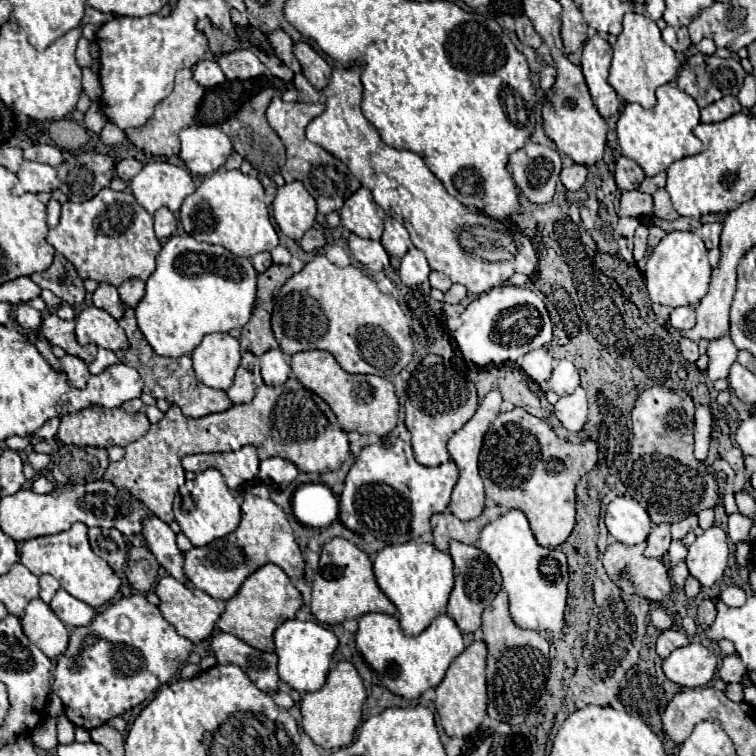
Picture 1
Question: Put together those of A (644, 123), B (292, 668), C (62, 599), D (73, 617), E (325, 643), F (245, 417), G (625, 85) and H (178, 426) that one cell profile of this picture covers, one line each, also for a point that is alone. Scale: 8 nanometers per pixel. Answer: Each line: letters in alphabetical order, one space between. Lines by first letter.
A
B E
C D
F H
G

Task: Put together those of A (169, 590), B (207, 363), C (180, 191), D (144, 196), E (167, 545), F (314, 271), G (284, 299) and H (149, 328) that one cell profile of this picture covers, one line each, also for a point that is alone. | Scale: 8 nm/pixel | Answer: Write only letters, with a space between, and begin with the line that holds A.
A
B
C D
E
F G
H

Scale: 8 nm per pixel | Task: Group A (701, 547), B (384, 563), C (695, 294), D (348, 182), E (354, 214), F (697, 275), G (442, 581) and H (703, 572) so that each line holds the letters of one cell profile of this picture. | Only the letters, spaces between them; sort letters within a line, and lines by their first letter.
A H
B G
C F
D
E

